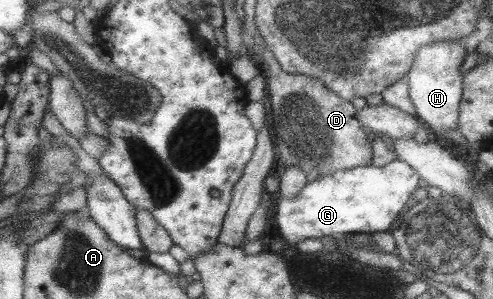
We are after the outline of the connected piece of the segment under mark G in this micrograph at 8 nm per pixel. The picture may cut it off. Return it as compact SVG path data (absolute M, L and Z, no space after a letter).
M398 159L382 167L370 164L318 176L293 197L280 195L274 230L291 245L320 236L389 231L411 193L418 188L419 179L418 173L409 164Z

